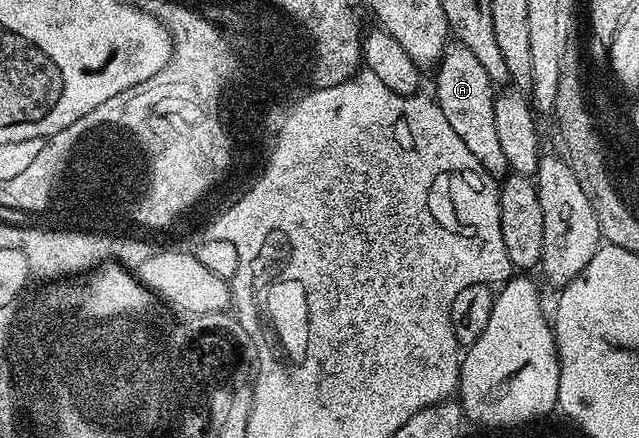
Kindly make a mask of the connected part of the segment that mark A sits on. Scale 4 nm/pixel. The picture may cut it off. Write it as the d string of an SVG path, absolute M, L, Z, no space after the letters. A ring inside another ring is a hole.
M449 44L445 53L436 63L437 106L447 116L447 124L455 128L459 140L467 144L471 156L475 156L478 167L490 176L504 175L509 170L507 156L503 156L503 148L499 144L499 135L495 129L495 83L488 78L483 64L479 64L470 48L460 44Z

